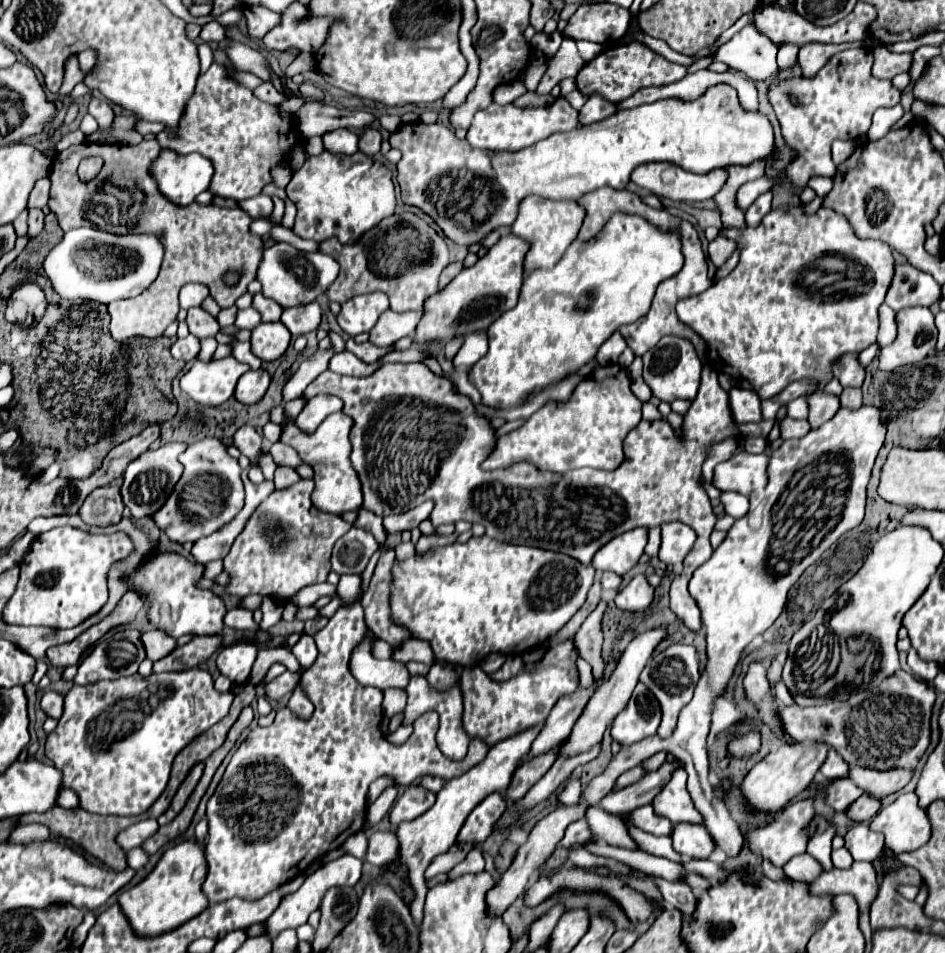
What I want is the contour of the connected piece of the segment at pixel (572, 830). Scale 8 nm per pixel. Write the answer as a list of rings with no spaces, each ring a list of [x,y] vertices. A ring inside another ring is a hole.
[[[580,819],[580,821],[574,821],[572,825],[568,825],[566,835],[560,841],[560,845],[566,847],[566,849],[570,849],[570,847],[574,847],[578,843],[586,843],[586,841],[596,841],[596,839],[594,839],[594,835],[592,835],[590,825],[586,823],[586,819]]]

